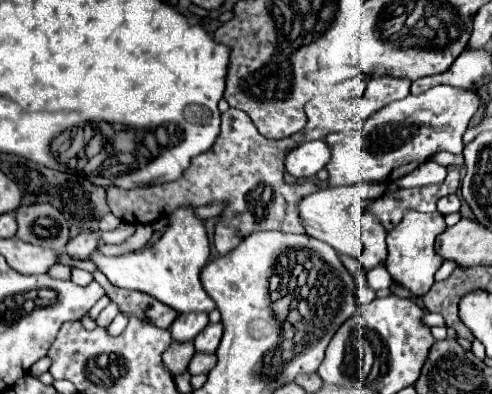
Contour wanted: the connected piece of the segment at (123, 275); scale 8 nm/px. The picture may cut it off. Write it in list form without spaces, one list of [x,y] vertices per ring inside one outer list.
[[[190,206],[176,208],[168,216],[170,224],[160,240],[144,250],[126,254],[126,256],[104,256],[98,250],[88,256],[92,264],[114,284],[130,290],[146,292],[160,302],[168,304],[176,312],[212,312],[216,308],[214,300],[206,294],[200,282],[200,272],[208,264],[210,244],[204,220],[196,216],[196,210]]]

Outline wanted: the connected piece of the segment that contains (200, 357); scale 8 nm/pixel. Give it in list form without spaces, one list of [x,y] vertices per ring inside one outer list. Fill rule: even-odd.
[[[196,352],[188,364],[188,370],[192,374],[206,374],[216,366],[216,354],[204,354],[204,352]]]

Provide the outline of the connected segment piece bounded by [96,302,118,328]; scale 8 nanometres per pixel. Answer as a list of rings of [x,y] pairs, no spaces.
[[[110,302],[110,304],[100,312],[100,316],[96,318],[96,324],[98,324],[98,326],[102,326],[102,328],[106,328],[106,326],[114,320],[114,316],[116,316],[116,314],[118,314],[118,310],[116,310],[116,306]]]

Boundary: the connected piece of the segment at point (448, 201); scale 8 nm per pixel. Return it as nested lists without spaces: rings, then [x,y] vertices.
[[[456,194],[440,198],[440,202],[438,202],[438,212],[440,214],[450,214],[450,212],[458,212],[458,210],[460,210],[460,200],[458,200]]]

